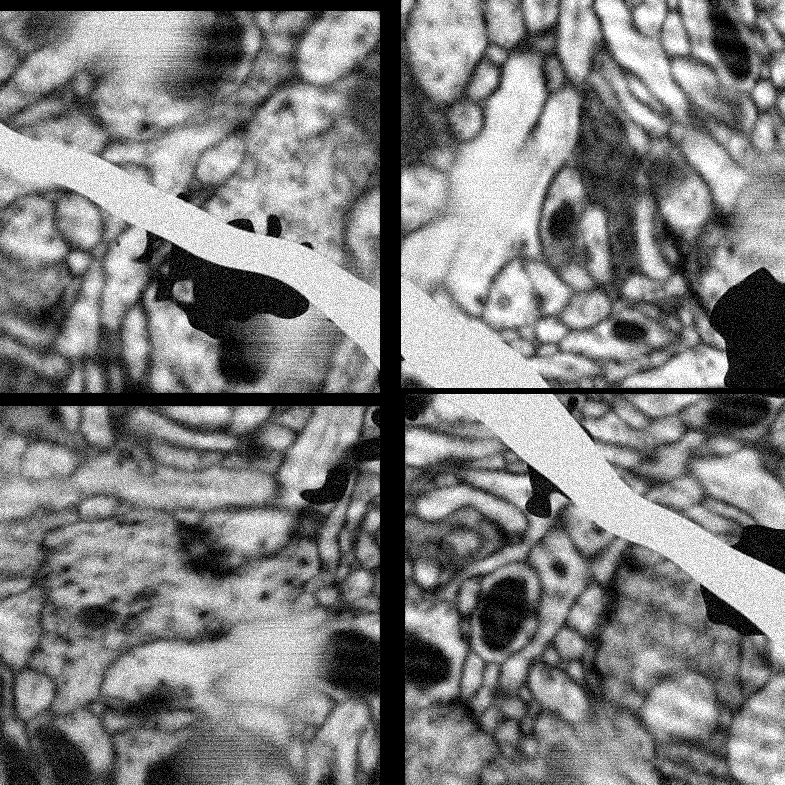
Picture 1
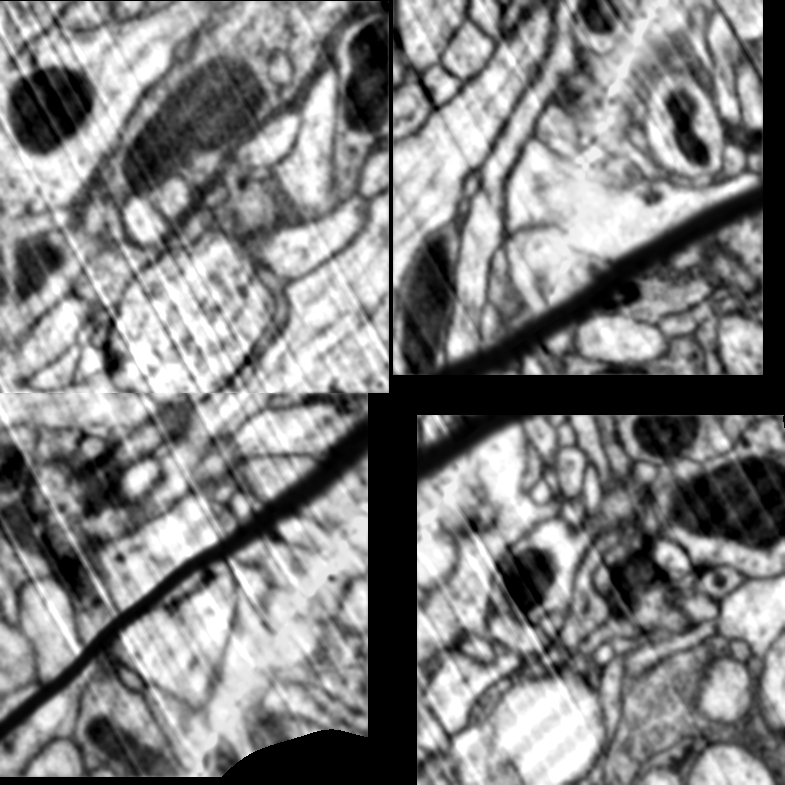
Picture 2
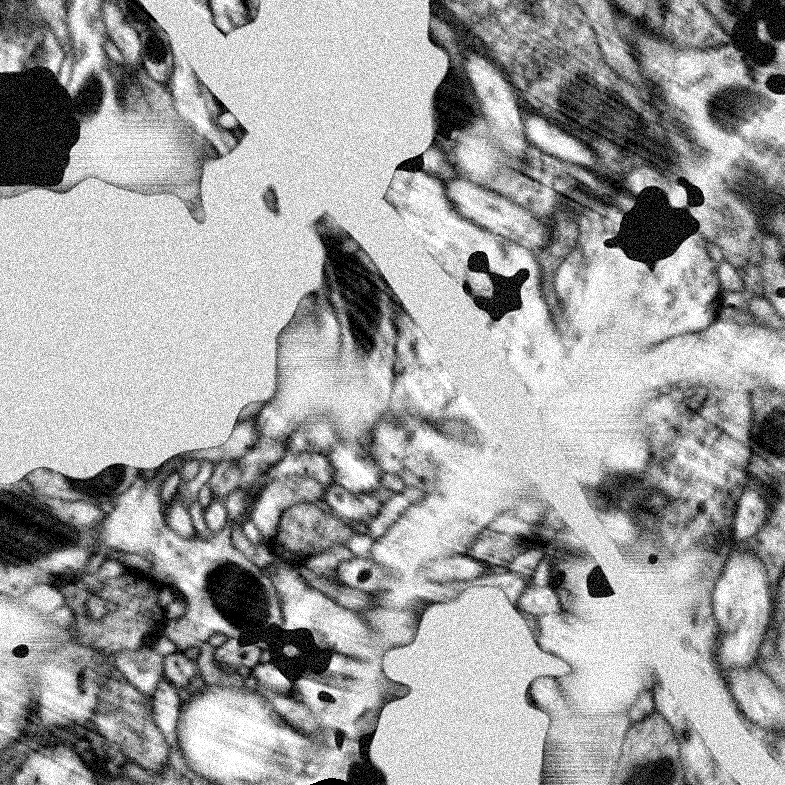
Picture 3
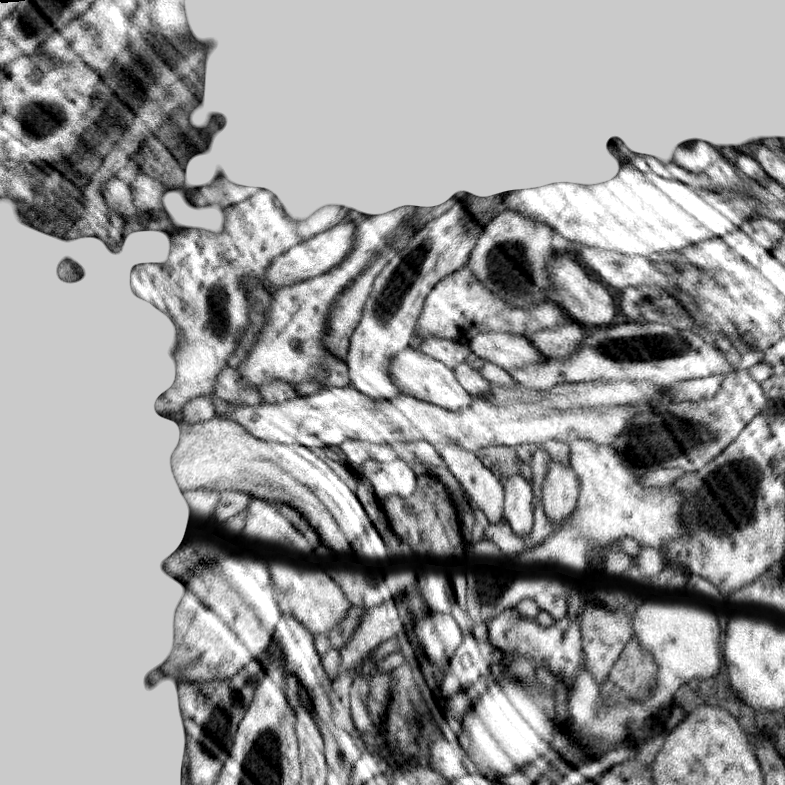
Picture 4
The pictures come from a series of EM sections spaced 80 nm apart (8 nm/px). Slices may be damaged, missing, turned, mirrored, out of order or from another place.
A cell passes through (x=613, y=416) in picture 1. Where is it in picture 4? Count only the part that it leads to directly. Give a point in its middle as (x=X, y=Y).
(x=561, y=490)

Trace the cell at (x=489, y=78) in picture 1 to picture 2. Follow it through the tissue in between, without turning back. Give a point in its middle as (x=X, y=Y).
(x=404, y=111)

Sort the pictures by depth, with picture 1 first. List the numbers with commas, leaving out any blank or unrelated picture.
1, 4, 3, 2

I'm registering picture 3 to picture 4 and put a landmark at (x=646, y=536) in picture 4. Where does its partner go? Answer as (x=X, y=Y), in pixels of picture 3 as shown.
(x=89, y=552)

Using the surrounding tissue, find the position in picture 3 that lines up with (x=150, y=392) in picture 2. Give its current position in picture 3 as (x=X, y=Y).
(x=678, y=336)

